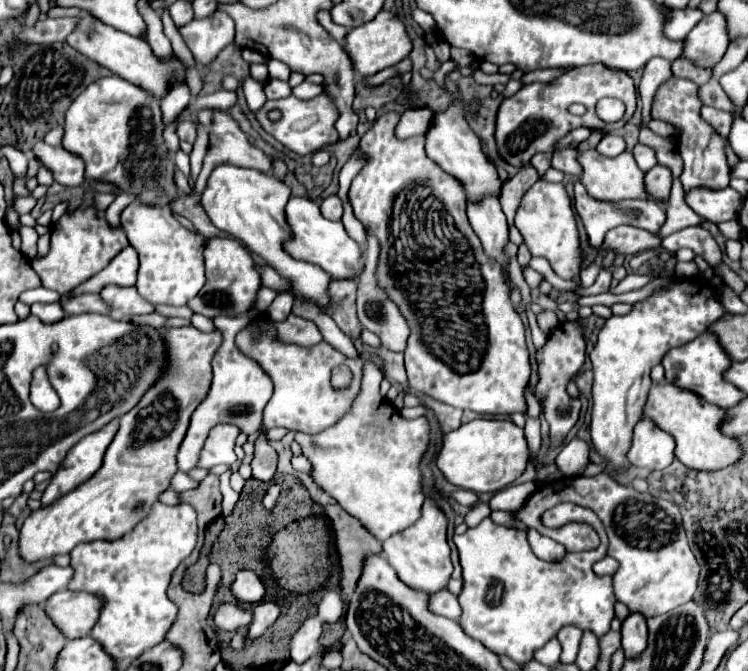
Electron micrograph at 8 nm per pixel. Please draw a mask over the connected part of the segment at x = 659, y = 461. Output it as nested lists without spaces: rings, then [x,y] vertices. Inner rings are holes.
[[[643,416],[635,424],[627,460],[633,466],[643,466],[649,470],[663,470],[673,462],[675,458],[673,450],[675,450],[673,436]]]

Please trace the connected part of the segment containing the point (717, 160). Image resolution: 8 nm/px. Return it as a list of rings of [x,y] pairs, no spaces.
[[[671,76],[669,80],[659,86],[653,104],[651,104],[651,118],[653,120],[663,120],[671,124],[673,128],[679,130],[679,140],[677,140],[677,150],[679,156],[683,158],[683,174],[681,182],[685,190],[699,188],[707,184],[707,188],[727,188],[731,170],[727,164],[727,154],[725,154],[725,138],[719,136],[703,118],[701,118],[701,106],[703,102],[699,100],[699,84]]]

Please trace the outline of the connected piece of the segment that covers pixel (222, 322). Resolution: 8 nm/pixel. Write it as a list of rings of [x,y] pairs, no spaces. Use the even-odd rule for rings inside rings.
[[[221,314],[215,317],[213,322],[215,327],[223,334],[223,344],[215,352],[213,362],[211,362],[211,366],[213,366],[211,390],[209,390],[207,398],[193,412],[191,426],[189,426],[187,436],[183,440],[183,444],[181,444],[181,448],[179,448],[179,454],[177,454],[179,470],[183,470],[183,472],[189,472],[189,470],[193,470],[197,466],[201,448],[203,448],[203,444],[205,444],[205,440],[209,436],[209,430],[215,424],[219,424],[219,422],[233,422],[245,434],[257,432],[261,422],[263,422],[263,408],[267,406],[267,402],[273,396],[273,382],[271,382],[269,374],[253,358],[247,358],[235,344],[237,333],[249,323],[248,316],[246,314],[237,316]]]

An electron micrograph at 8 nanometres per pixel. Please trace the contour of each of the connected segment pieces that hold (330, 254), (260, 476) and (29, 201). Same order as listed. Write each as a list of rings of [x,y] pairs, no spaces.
[[[293,196],[285,208],[287,224],[291,228],[291,236],[285,242],[285,252],[297,260],[319,264],[323,270],[331,274],[331,278],[349,278],[359,272],[361,246],[349,238],[341,222],[331,222],[323,218],[317,202],[301,196]]]
[[[259,436],[257,444],[255,444],[255,458],[251,462],[251,468],[253,468],[253,478],[257,480],[263,480],[263,482],[271,482],[275,472],[277,472],[277,452],[269,446],[269,442]]]
[[[15,196],[15,204],[13,204],[13,208],[15,208],[17,214],[29,214],[31,210],[33,210],[33,206],[35,206],[35,198],[31,198],[31,196],[25,196],[25,198]]]

